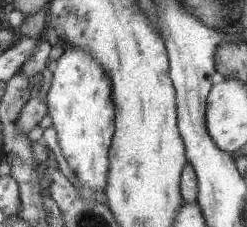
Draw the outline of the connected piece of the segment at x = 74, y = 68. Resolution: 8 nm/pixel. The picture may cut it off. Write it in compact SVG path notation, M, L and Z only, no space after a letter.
M65 46L65 51L51 69L53 76L46 104L57 132L57 141L76 175L79 193L87 199L99 201L99 197L104 199L108 151L115 131L111 78L101 62L80 46Z

